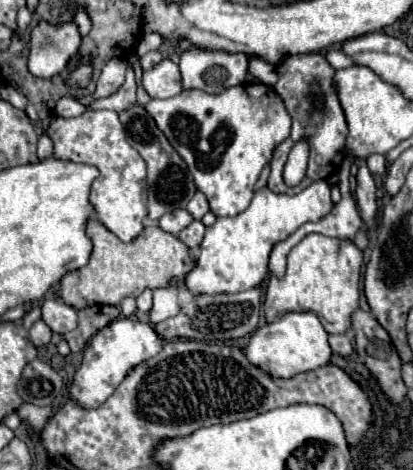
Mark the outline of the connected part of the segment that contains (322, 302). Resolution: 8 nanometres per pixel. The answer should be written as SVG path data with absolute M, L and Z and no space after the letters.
M320 233L306 235L290 253L284 277L270 277L264 301L266 321L278 321L290 311L310 311L318 315L328 333L346 333L350 329L350 315L358 309L360 299L360 271L362 251L342 239L332 239Z

